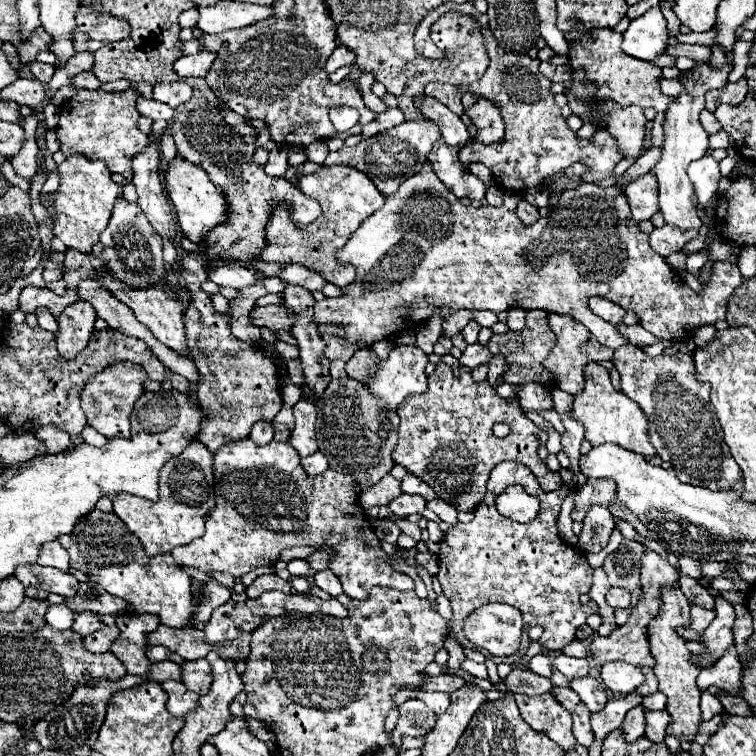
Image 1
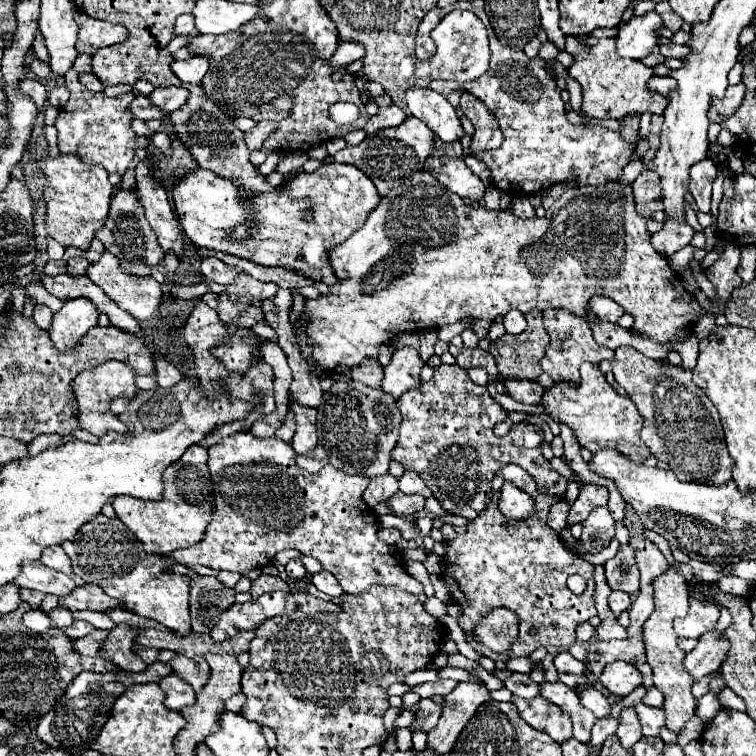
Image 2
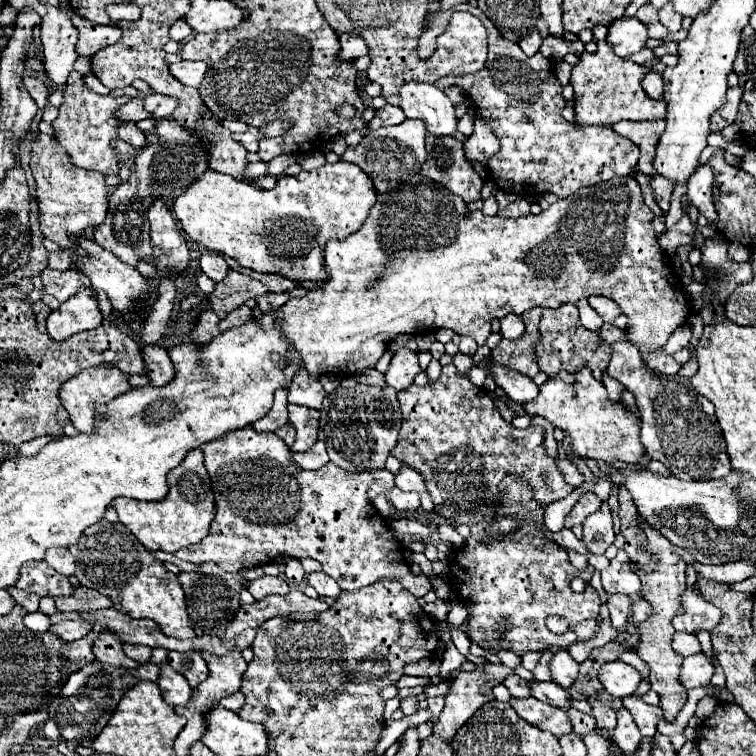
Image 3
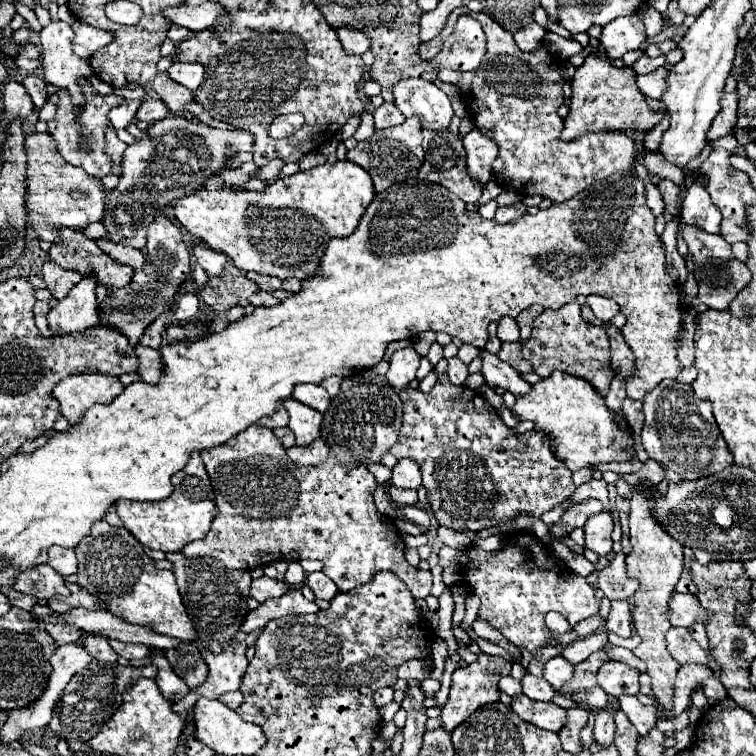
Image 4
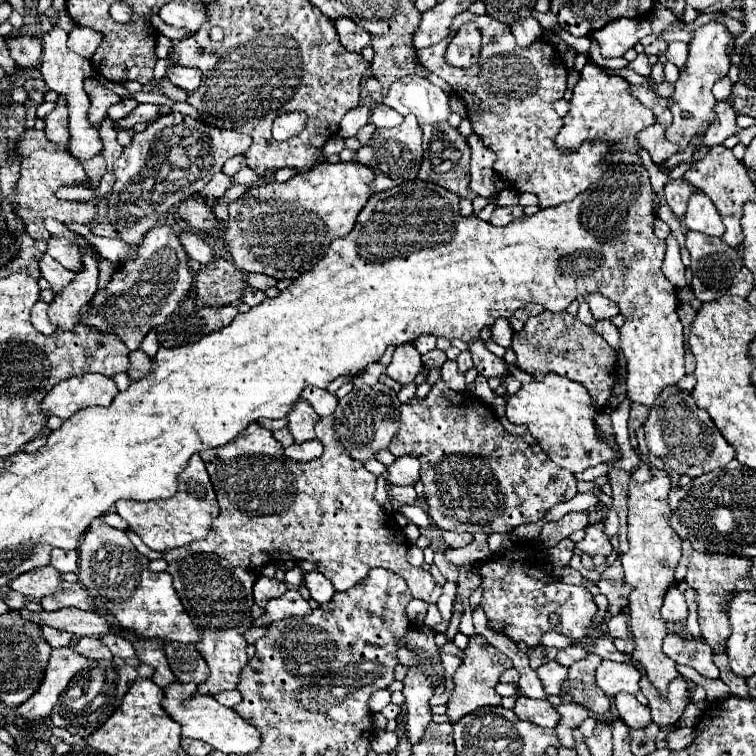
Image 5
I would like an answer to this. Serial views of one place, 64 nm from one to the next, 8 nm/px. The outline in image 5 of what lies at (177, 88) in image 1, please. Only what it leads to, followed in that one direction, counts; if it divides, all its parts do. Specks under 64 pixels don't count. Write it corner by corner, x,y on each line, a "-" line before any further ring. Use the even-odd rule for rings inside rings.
138,104
138,106
134,108
134,112
132,112
128,118
124,118
120,124
114,124
114,128
118,128
118,130
128,130
128,128
132,128
132,126
138,124
138,122
150,124
150,122
156,120
158,116
160,116
160,106
156,106
156,104

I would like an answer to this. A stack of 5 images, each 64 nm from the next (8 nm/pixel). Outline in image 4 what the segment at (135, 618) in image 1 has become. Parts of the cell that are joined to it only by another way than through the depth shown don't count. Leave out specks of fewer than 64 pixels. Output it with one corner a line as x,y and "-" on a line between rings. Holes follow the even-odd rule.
90,634
84,640
84,648
88,648
88,652
102,662
118,662
122,666
128,666
130,662
126,658
122,658
120,654
116,654
110,646
110,638
108,636
100,636
100,634

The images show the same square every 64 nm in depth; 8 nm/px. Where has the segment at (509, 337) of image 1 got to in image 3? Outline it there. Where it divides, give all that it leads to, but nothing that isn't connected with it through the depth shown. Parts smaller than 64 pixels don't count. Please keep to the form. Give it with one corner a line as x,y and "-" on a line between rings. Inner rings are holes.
536,306
528,312
524,312
522,320
526,324
526,332
516,340
502,338
500,344
490,352
490,358
494,362
498,362
500,366
516,370
528,378
534,378
540,372
534,346
540,342
540,336
542,336
538,330
542,310
541,307

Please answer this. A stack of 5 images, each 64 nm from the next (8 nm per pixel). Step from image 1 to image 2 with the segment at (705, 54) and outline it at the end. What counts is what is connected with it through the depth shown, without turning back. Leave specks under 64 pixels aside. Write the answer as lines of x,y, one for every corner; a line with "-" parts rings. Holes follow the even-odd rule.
666,42
660,46
660,52
666,56
666,58
684,58
690,54
690,50
686,46
680,46
680,44
674,44
674,42

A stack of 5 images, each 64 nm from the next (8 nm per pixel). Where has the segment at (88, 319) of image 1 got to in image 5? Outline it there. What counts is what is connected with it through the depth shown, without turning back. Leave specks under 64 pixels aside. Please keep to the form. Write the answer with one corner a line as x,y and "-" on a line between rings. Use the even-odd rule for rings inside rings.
82,252
84,258
84,270
76,274
76,280
60,292
60,296
54,296
50,302
50,322
56,328
72,330
74,326
82,324
82,308
86,308
98,288
98,264
96,258
92,258
88,252

